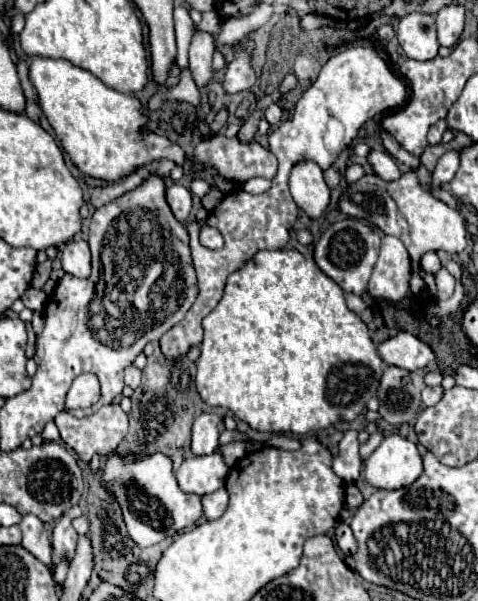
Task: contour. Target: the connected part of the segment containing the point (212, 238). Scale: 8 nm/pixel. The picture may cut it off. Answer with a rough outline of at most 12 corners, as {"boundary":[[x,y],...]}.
{"boundary":[[213,226],[201,228],[201,244],[223,248],[223,236]]}

